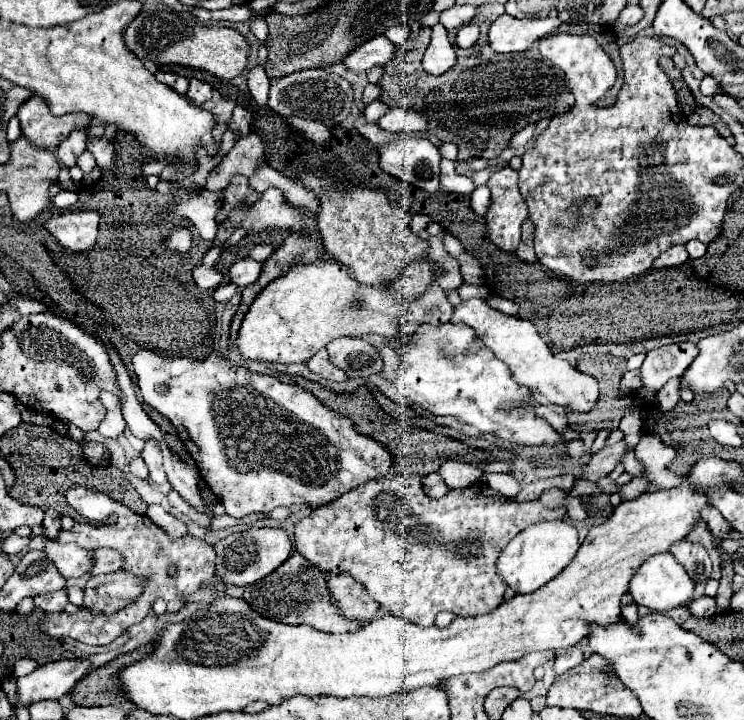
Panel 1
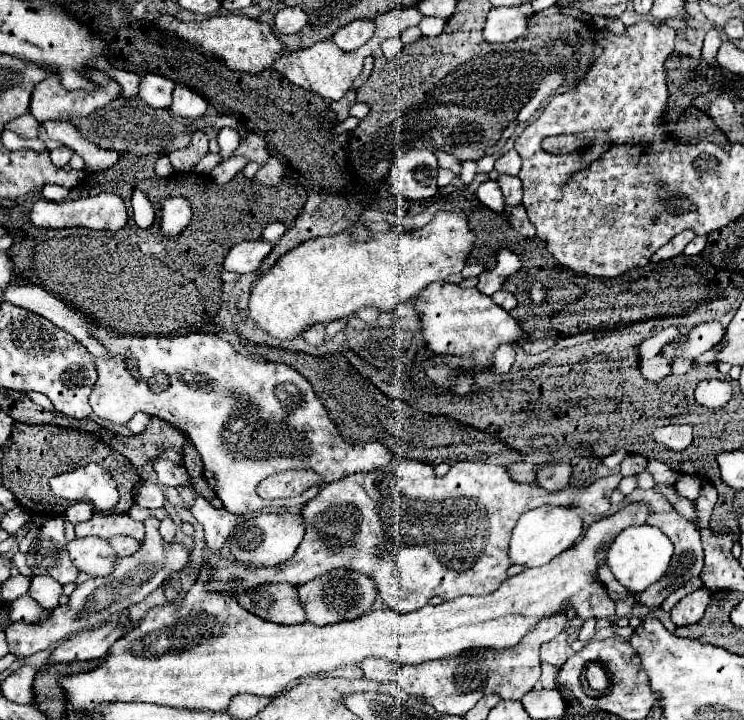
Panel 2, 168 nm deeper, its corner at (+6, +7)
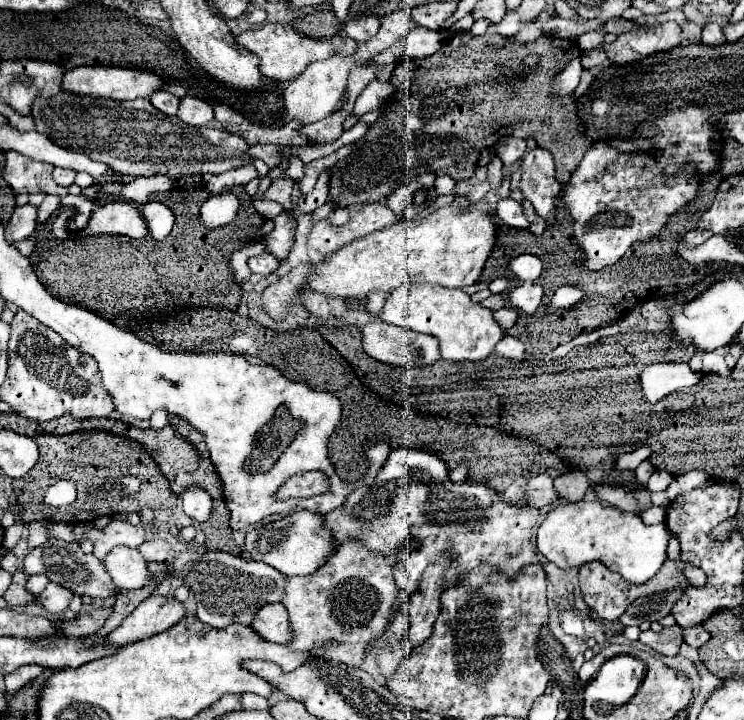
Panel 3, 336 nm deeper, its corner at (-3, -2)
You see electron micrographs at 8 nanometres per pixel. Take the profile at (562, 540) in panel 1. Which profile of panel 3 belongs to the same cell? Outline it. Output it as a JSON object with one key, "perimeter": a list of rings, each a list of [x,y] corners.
{"perimeter":[[[564,503],[554,507],[546,519],[538,527],[538,551],[552,563],[556,563],[562,569],[570,567],[580,567],[584,563],[600,561],[604,563],[610,571],[620,573],[624,579],[632,583],[644,583],[654,577],[654,573],[664,565],[666,561],[666,545],[670,539],[670,531],[664,523],[658,525],[644,525],[638,513],[622,513],[616,507],[604,507],[600,503]]]}

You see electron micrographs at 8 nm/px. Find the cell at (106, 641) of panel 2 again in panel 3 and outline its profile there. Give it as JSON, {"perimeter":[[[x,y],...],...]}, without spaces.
{"perimeter":[[[152,595],[146,601],[142,601],[134,613],[130,613],[118,629],[106,637],[108,643],[114,645],[130,645],[134,641],[146,639],[154,633],[162,633],[176,625],[182,617],[186,617],[184,603],[180,603],[174,597],[162,597],[162,595]]]}

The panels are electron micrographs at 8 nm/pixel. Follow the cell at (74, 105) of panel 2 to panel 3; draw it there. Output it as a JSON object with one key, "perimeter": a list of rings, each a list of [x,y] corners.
{"perimeter":[[[92,65],[92,67],[76,67],[70,69],[64,75],[62,89],[82,93],[82,95],[92,95],[92,97],[110,97],[110,99],[138,99],[138,97],[150,97],[152,93],[160,91],[166,85],[166,81],[152,71],[142,71],[134,67],[102,67],[102,65]]]}

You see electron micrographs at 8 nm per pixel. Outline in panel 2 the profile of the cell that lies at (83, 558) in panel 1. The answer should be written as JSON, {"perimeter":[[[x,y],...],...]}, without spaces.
{"perimeter":[[[95,536],[71,540],[67,544],[67,552],[75,568],[79,568],[79,572],[85,572],[87,576],[107,576],[117,560],[109,542]]]}

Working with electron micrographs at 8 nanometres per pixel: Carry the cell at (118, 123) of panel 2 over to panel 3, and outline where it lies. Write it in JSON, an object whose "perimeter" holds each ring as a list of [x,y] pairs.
{"perimeter":[[[60,91],[50,99],[34,99],[30,105],[30,115],[34,119],[36,131],[54,141],[64,149],[72,149],[78,153],[86,153],[92,159],[98,159],[110,165],[114,171],[128,173],[128,175],[166,175],[174,181],[186,175],[206,175],[214,173],[220,175],[224,171],[242,167],[246,163],[254,163],[254,157],[248,153],[250,143],[234,133],[216,127],[190,127],[178,117],[164,115],[148,99],[134,99],[134,101],[114,101],[104,97],[90,97],[90,95],[76,95],[72,91]]]}

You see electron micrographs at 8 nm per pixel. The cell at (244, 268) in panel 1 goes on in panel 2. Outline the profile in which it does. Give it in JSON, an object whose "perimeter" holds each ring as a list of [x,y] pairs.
{"perimeter":[[[263,240],[235,244],[223,260],[223,270],[237,272],[237,274],[255,272],[261,266],[261,262],[265,260],[265,256],[271,252],[271,248],[273,248],[273,244],[263,242]]]}

